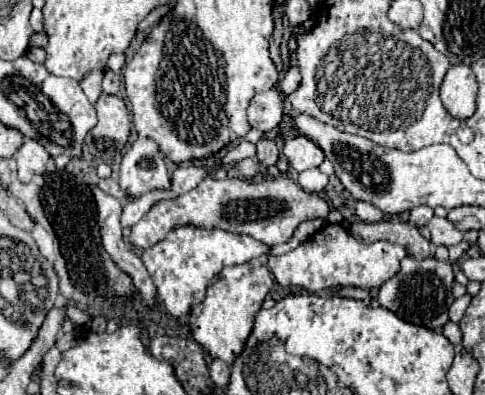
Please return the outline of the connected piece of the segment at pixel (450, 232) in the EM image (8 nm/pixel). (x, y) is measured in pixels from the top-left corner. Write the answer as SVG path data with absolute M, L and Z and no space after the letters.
M434 215L426 227L430 229L434 245L444 245L444 247L458 245L462 241L462 237L464 237L464 233L458 231L446 217L436 217Z

